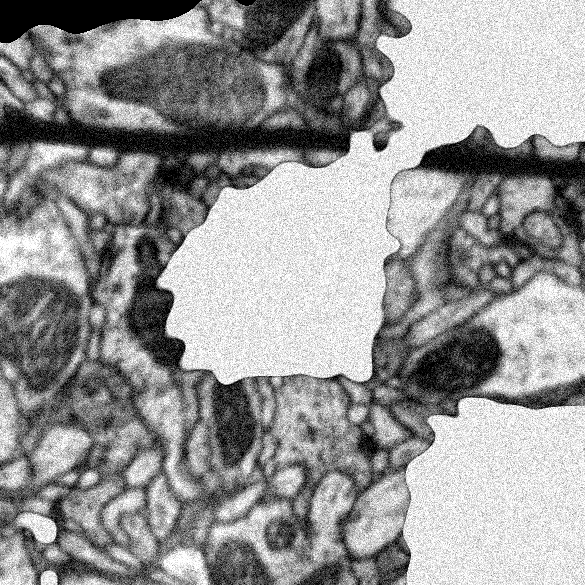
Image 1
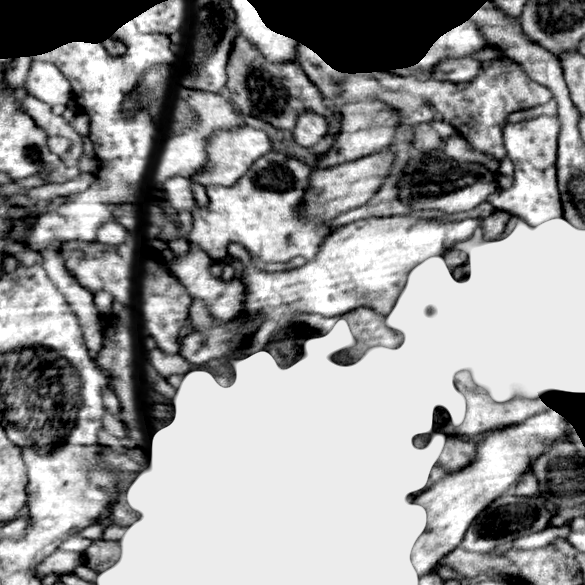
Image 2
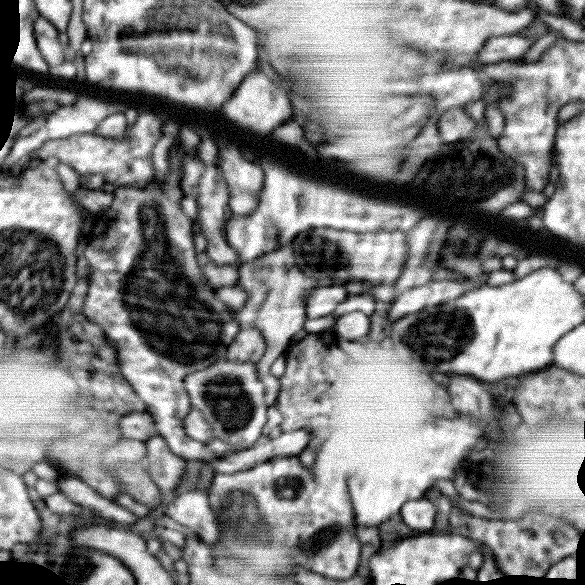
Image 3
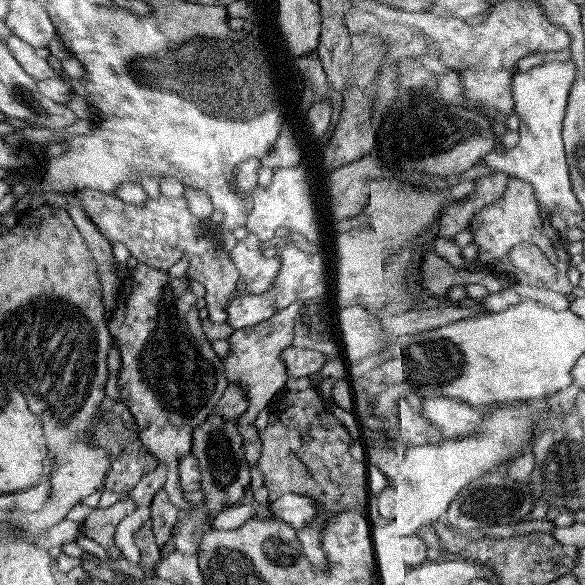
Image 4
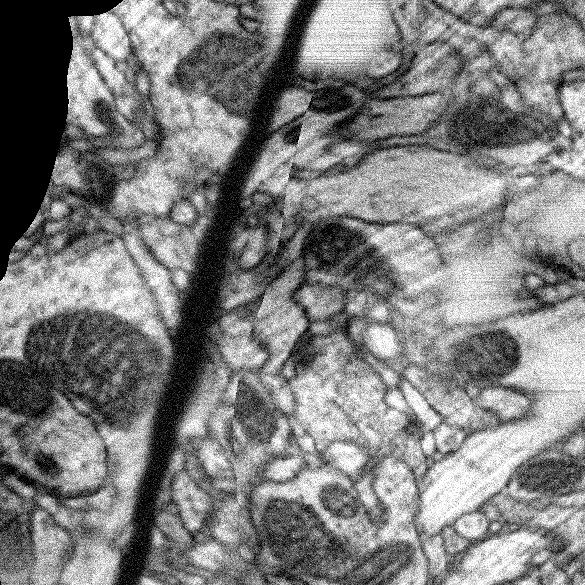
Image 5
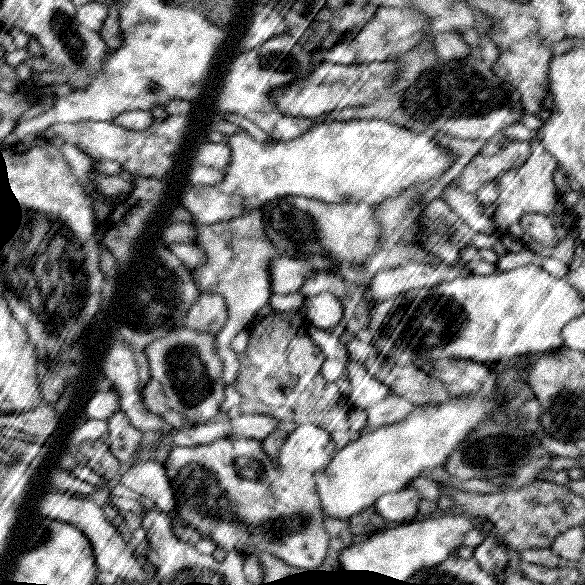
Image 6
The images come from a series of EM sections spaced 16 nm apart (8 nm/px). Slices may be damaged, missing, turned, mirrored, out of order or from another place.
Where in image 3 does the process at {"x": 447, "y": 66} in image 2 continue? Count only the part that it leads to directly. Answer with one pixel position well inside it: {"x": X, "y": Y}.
{"x": 495, "y": 49}

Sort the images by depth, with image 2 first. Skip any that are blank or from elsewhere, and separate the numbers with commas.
2, 5, 4, 1, 6, 3

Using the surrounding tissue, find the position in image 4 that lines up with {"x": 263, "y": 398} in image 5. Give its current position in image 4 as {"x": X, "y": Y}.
{"x": 234, "y": 449}

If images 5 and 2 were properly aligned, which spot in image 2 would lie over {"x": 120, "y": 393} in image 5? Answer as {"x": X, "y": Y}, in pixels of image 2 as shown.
{"x": 48, "y": 418}

